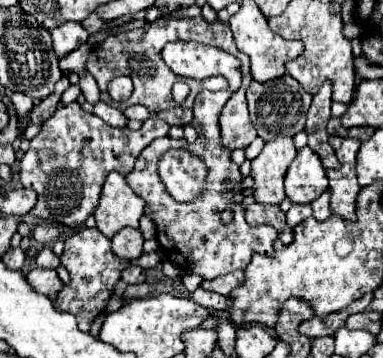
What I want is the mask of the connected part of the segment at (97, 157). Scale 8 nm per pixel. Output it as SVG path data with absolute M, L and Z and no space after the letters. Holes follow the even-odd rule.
M59 102L55 114L43 122L41 132L31 140L29 150L19 162L21 184L37 192L37 204L31 214L69 228L81 226L93 214L107 174L115 170L121 176L127 176L141 150L155 138L167 136L167 132L169 124L161 118L149 118L141 130L133 132L129 128L105 124L95 114L87 114L77 102L71 102L69 106ZM61 134L67 138L61 138Z

